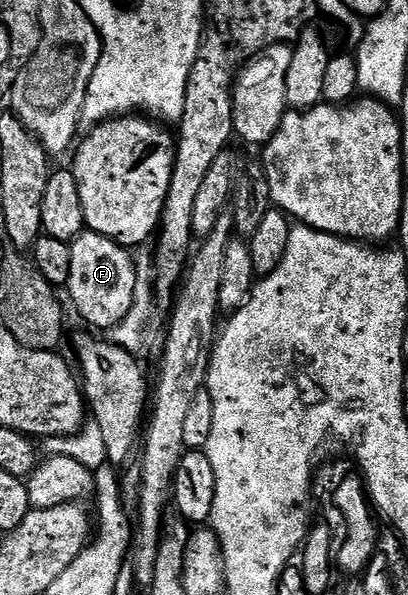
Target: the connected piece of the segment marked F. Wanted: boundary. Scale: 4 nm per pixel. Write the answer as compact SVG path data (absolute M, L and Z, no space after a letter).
M78 229L73 232L69 236L68 242L65 244L64 255L66 255L66 291L64 287L64 295L68 300L69 306L71 308L74 307L79 311L80 314L83 315L86 319L91 319L94 323L109 323L113 324L115 321L122 319L122 317L127 312L127 308L131 304L131 295L134 291L134 280L135 280L135 272L132 270L131 260L126 260L127 252L124 250L123 246L118 244L115 239L110 239L107 236L101 236L100 233L96 233L89 229Z

